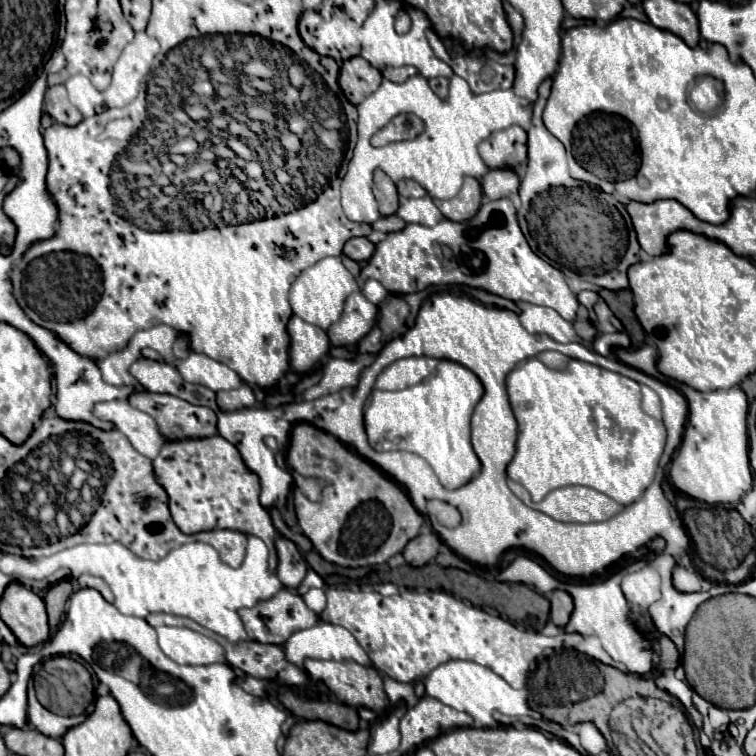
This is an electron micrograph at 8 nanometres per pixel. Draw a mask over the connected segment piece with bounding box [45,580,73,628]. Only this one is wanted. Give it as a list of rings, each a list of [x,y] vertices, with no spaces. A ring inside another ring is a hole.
[[[67,580],[57,582],[47,592],[45,604],[47,604],[47,614],[49,614],[49,626],[51,628],[57,628],[57,624],[59,624],[59,620],[63,616],[63,610],[65,610],[65,602],[69,600],[71,592],[73,592],[73,588],[71,588],[71,584]]]

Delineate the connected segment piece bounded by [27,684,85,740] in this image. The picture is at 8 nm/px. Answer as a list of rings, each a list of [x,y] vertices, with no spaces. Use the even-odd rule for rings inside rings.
[[[33,684],[29,686],[29,706],[27,706],[27,716],[29,716],[29,724],[33,724],[33,728],[37,728],[41,734],[49,736],[49,738],[61,738],[69,728],[81,724],[85,718],[83,716],[57,716],[53,712],[49,712],[47,708],[41,708],[39,700],[35,698],[35,690]]]

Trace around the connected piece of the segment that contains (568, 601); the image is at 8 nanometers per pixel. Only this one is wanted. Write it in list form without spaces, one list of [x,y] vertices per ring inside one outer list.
[[[555,590],[551,596],[551,622],[559,628],[565,628],[571,612],[573,612],[573,598],[563,590]]]

